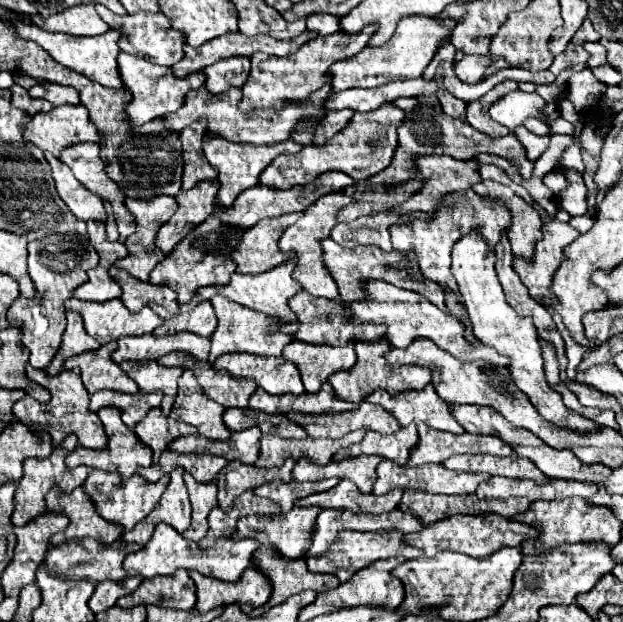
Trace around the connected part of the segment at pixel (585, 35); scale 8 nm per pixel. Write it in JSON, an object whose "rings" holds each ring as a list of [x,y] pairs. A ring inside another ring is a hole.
{"rings":[[[588,18],[584,20],[582,28],[576,32],[576,38],[574,38],[574,44],[578,44],[578,46],[582,46],[584,42],[598,42],[598,34],[596,34],[596,30],[592,28],[592,24],[590,24]]]}

